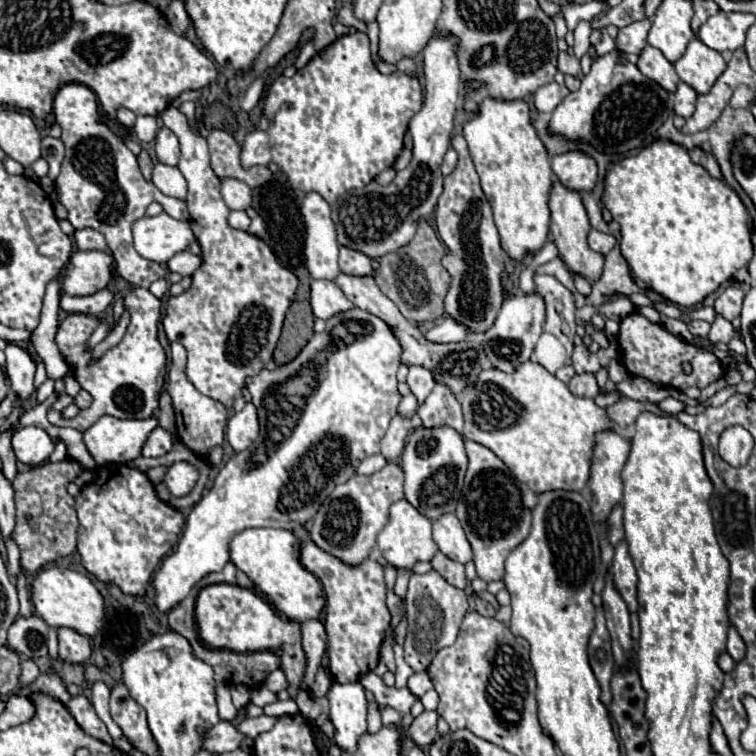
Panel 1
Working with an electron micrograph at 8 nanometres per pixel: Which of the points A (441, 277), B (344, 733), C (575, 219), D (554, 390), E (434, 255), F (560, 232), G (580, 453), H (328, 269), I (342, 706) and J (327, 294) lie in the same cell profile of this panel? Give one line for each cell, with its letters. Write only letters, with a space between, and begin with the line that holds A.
A E
B I
C F
D G
H
J

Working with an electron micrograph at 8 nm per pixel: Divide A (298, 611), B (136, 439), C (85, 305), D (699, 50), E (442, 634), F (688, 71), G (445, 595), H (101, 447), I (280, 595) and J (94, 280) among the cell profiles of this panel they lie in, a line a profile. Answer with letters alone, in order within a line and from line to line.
A I
B H
C
D F
E G
J

